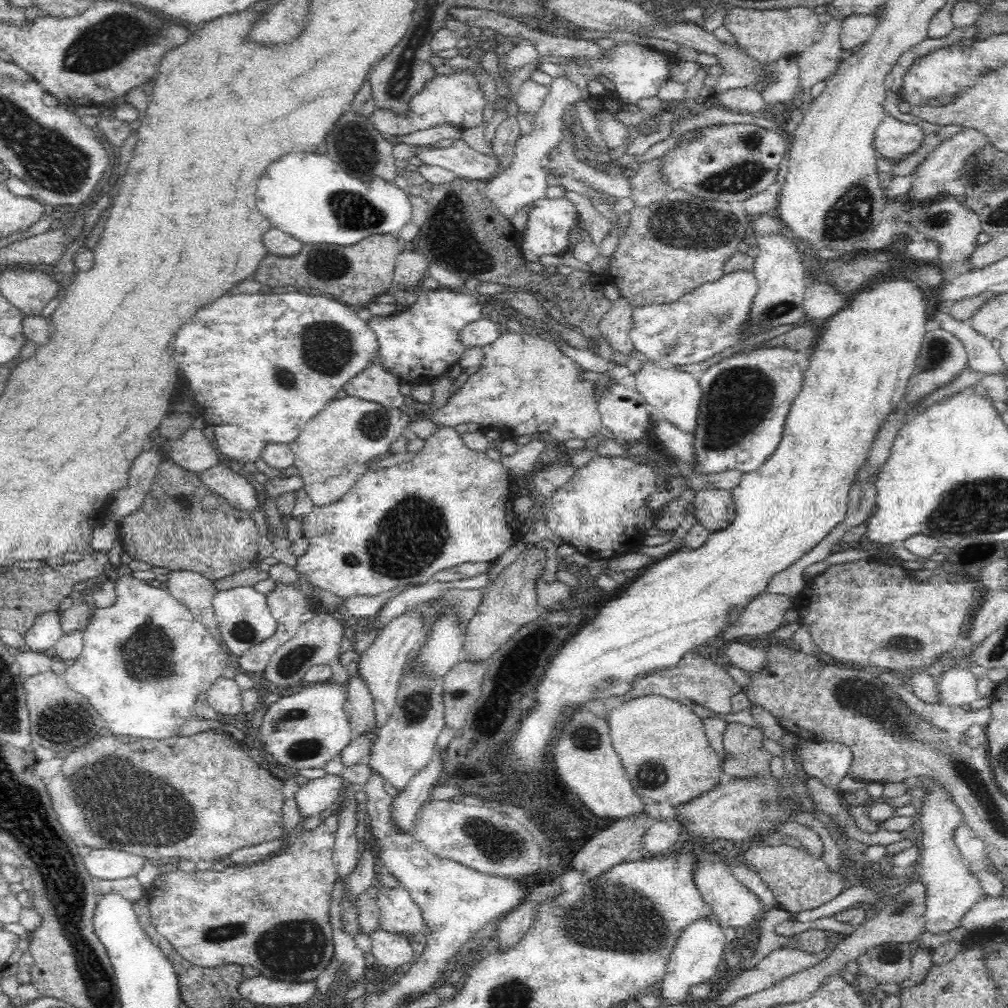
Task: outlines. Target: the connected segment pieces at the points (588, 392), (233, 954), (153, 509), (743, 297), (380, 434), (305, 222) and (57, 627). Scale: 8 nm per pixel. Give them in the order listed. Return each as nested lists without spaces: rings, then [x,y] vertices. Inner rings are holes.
[[[508,331],[504,334],[500,333],[495,341],[492,341],[489,345],[484,345],[482,350],[484,351],[484,358],[478,366],[478,370],[472,375],[462,376],[461,383],[456,385],[456,390],[448,396],[446,404],[444,406],[434,407],[430,412],[427,413],[426,417],[436,424],[442,424],[445,427],[455,427],[458,424],[466,424],[466,422],[474,422],[474,424],[479,424],[483,429],[492,429],[494,431],[506,434],[507,438],[519,437],[522,435],[534,435],[535,433],[549,433],[549,435],[561,443],[569,439],[582,439],[583,441],[588,440],[588,438],[597,438],[600,443],[605,439],[600,434],[601,416],[598,409],[598,389],[594,388],[594,384],[588,380],[582,378],[582,372],[584,368],[578,366],[574,360],[571,360],[558,346],[558,338],[542,338],[540,333],[534,332],[534,336],[530,333],[523,332],[512,332]]]
[[[337,803],[332,808],[332,814],[326,816],[322,823],[313,830],[297,830],[296,838],[292,839],[293,843],[291,845],[288,845],[273,856],[266,857],[262,861],[252,864],[231,864],[226,862],[226,868],[222,872],[210,868],[210,870],[194,870],[194,872],[183,872],[179,869],[174,870],[174,872],[160,874],[150,887],[152,888],[152,894],[150,894],[149,898],[149,916],[152,927],[156,927],[157,933],[168,940],[174,946],[176,952],[179,952],[180,955],[194,965],[202,967],[215,967],[226,963],[239,964],[240,966],[250,965],[258,969],[260,975],[278,982],[300,984],[302,982],[315,981],[330,966],[330,962],[335,956],[330,906],[332,906],[331,896],[337,886],[338,878],[333,862],[333,849],[336,832],[340,828],[340,807],[339,803]]]
[[[160,456],[144,502],[138,510],[119,522],[118,536],[123,544],[123,552],[132,559],[150,562],[152,566],[170,571],[196,572],[211,581],[232,576],[257,561],[258,527],[252,515],[233,509],[222,495],[216,494],[202,482],[197,473],[180,467],[171,457]]]
[[[734,272],[724,274],[716,282],[707,282],[680,297],[670,304],[650,304],[643,307],[633,307],[633,327],[630,339],[637,352],[642,352],[654,364],[666,366],[683,366],[708,360],[714,354],[720,354],[751,334],[746,328],[750,322],[750,308],[757,292],[758,283],[752,272]]]
[[[356,396],[333,399],[324,410],[316,413],[303,426],[302,433],[289,447],[294,453],[294,466],[303,481],[303,489],[308,498],[314,503],[314,507],[328,506],[332,502],[338,502],[339,497],[344,496],[352,488],[352,484],[365,474],[373,470],[372,462],[388,454],[388,448],[402,436],[407,425],[408,414],[398,409],[385,408],[368,400],[361,400]]]
[[[314,152],[308,154],[286,154],[276,162],[268,164],[264,174],[260,176],[256,188],[256,204],[258,210],[270,220],[272,227],[289,234],[304,244],[332,244],[340,247],[354,246],[360,240],[375,234],[397,233],[412,216],[412,205],[408,200],[408,192],[385,178],[372,177],[370,182],[360,180],[346,174],[341,166],[332,162],[328,156],[320,156]]]
[[[59,609],[36,615],[33,625],[24,634],[25,644],[34,652],[51,653],[54,643],[64,634]]]

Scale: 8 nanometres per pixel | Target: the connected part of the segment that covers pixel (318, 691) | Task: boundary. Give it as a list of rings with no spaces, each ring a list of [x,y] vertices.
[[[323,681],[323,682],[316,682],[315,684],[311,684],[306,688],[302,688],[297,693],[293,693],[288,696],[280,697],[272,706],[268,706],[266,708],[266,712],[264,712],[264,718],[262,718],[262,723],[258,726],[258,734],[249,734],[250,736],[258,736],[258,740],[262,740],[264,742],[264,747],[266,748],[266,752],[278,762],[277,764],[284,764],[286,769],[292,769],[294,771],[304,770],[304,768],[322,768],[324,764],[328,762],[333,756],[336,756],[341,750],[350,742],[352,738],[351,726],[350,721],[343,709],[345,707],[345,702],[347,698],[346,693],[346,684],[335,684],[334,682]]]

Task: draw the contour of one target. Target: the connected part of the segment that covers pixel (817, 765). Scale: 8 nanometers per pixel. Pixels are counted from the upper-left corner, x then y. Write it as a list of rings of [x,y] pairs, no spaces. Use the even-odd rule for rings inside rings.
[[[811,741],[797,743],[798,756],[802,760],[802,772],[817,778],[824,786],[838,791],[842,780],[849,775],[854,751],[842,741]]]

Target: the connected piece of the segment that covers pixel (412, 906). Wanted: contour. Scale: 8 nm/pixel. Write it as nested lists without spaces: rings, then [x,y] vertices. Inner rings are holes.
[[[380,884],[377,890],[379,929],[392,934],[402,933],[410,938],[413,934],[430,934],[431,929],[420,907],[404,886],[386,888]]]

